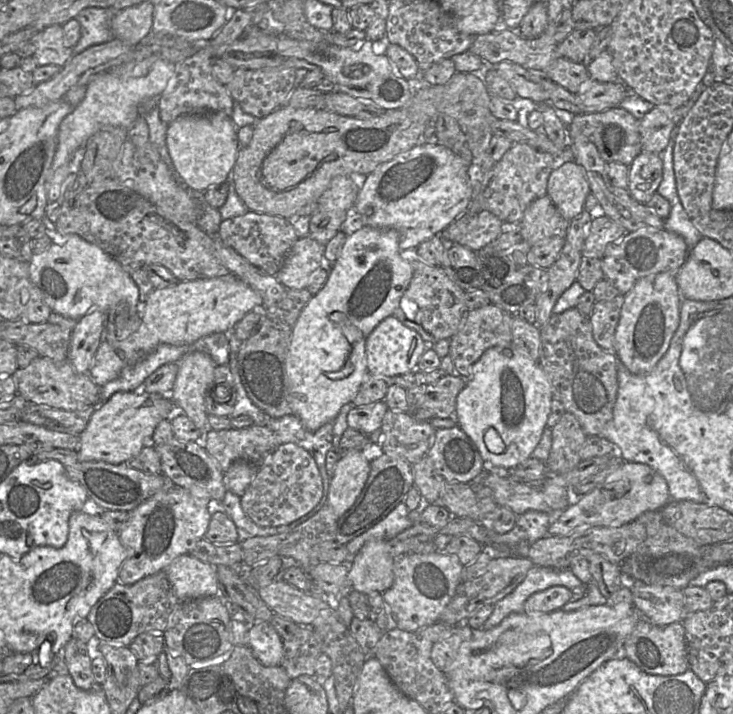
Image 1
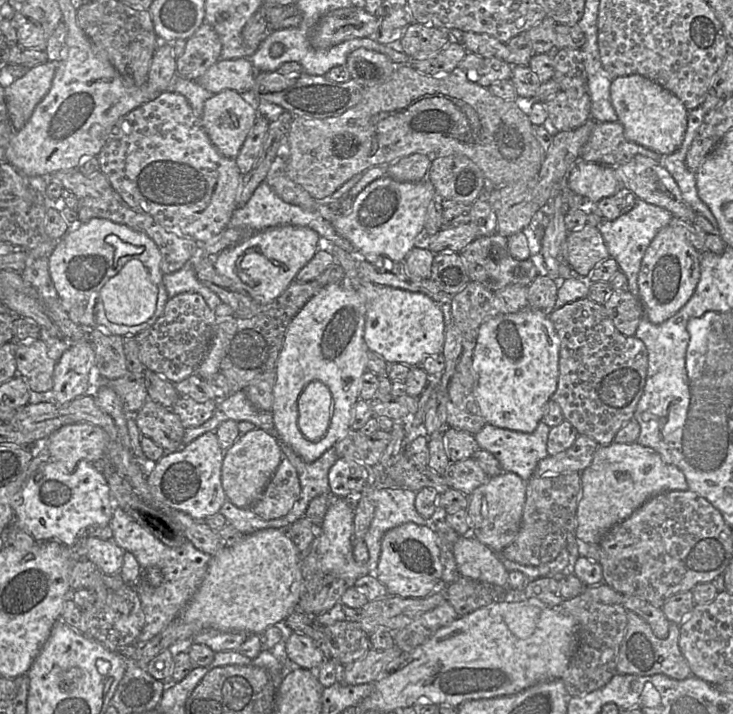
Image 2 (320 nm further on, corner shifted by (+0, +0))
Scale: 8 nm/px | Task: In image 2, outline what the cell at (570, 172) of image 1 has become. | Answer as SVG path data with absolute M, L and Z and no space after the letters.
M576 161L567 175L567 186L584 197L589 205L596 205L602 198L613 196L620 189L614 167Z

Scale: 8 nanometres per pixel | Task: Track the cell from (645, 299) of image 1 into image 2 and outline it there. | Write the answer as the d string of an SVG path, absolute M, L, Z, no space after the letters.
M669 225L663 227L652 240L642 258L638 274L639 300L644 316L651 323L663 323L691 298L700 279L700 253Z

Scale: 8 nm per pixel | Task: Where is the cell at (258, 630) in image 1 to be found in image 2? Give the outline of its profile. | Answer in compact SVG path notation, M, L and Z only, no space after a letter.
M295 632L285 642L285 650L292 662L300 668L310 671L316 671L326 660L313 639Z

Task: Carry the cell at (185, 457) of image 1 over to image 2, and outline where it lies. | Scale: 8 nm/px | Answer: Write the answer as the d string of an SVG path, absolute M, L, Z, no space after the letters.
M148 398L138 411L135 421L140 433L161 446L164 454L183 447L185 428L171 409Z

